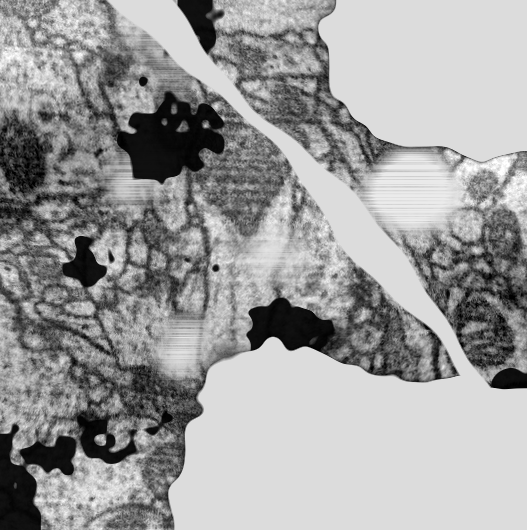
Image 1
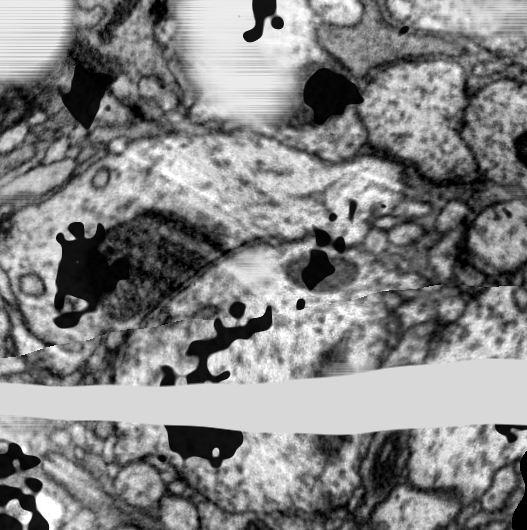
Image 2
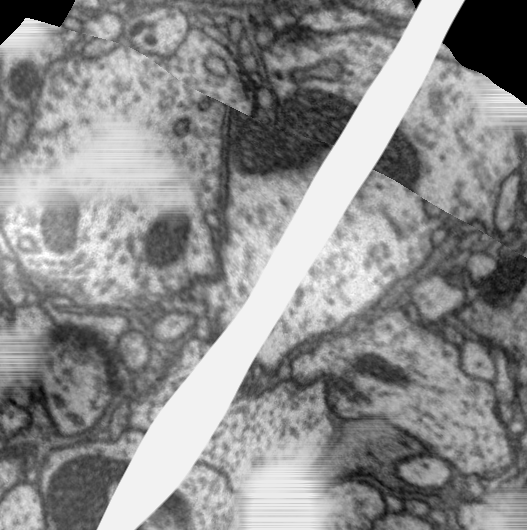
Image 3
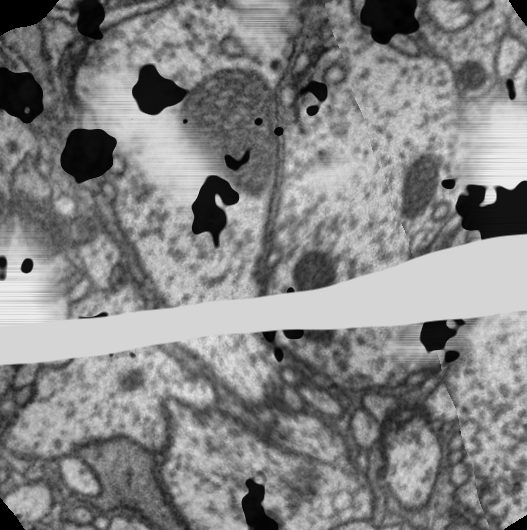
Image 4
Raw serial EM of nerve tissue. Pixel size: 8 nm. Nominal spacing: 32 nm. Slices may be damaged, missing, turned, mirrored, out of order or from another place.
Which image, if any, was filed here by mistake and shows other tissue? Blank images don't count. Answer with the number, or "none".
1

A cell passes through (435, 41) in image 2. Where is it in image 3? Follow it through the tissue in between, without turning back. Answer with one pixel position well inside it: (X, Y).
(371, 442)

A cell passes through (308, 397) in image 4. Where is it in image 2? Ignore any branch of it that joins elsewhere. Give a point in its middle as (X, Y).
(405, 234)

